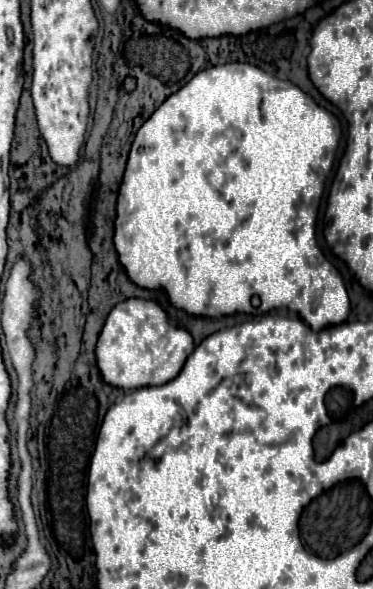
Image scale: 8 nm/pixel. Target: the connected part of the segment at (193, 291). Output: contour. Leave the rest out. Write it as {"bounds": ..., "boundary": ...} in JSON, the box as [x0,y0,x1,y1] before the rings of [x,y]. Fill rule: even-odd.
{"bounds":[114,63,350,331],"boundary":[[[226,63],[226,65],[216,65],[200,71],[198,75],[194,75],[190,83],[186,83],[182,89],[170,95],[150,115],[150,119],[138,129],[134,137],[124,179],[118,193],[118,203],[116,203],[118,217],[114,221],[114,247],[118,253],[120,265],[124,267],[132,283],[136,283],[142,289],[166,291],[166,297],[172,307],[182,309],[184,313],[194,317],[220,319],[234,313],[264,315],[274,309],[290,309],[298,313],[298,317],[314,331],[322,331],[344,323],[350,315],[348,293],[340,273],[328,263],[328,259],[322,255],[320,247],[316,245],[316,231],[314,231],[318,205],[324,191],[324,181],[332,169],[338,141],[340,141],[338,119],[326,109],[318,107],[312,101],[312,97],[308,97],[294,83],[280,81],[248,63]],[[254,295],[260,299],[260,307],[252,305]]]}

